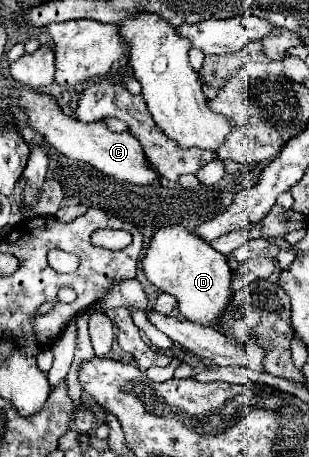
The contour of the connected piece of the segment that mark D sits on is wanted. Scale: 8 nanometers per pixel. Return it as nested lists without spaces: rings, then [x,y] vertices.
[[[162,226],[154,232],[146,256],[142,260],[144,276],[162,292],[172,294],[178,300],[178,308],[184,318],[194,324],[214,326],[216,318],[224,312],[230,292],[230,268],[226,256],[216,252],[206,240],[182,226]]]

